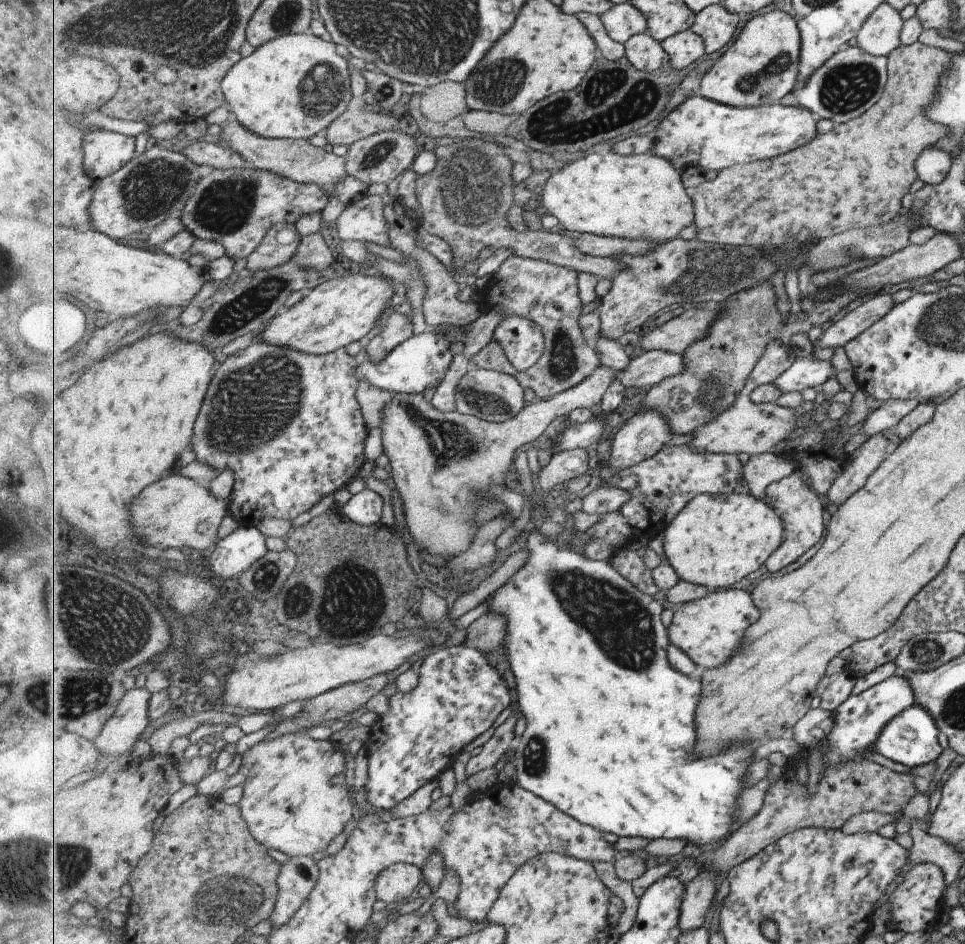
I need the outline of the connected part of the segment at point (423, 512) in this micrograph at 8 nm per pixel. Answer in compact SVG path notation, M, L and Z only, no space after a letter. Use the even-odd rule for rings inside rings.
M664 350L644 352L627 364L627 370L616 370L601 364L575 388L530 404L515 418L502 423L489 422L459 410L441 412L423 394L395 393L393 402L381 410L382 446L392 467L395 488L404 501L408 532L417 550L433 556L445 556L449 562L467 552L479 529L484 527L473 520L479 514L479 500L483 498L503 502L514 519L519 517L523 497L509 490L507 472L523 447L537 440L555 418L570 415L579 408L597 410L605 393L615 382L621 382L626 389L651 389L669 376L683 372L683 355Z

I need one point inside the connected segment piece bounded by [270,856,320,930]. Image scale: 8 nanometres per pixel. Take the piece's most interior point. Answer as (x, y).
(299, 875)

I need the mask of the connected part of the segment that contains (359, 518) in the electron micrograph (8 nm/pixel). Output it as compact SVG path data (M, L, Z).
M364 488L346 502L343 514L361 526L378 525L383 514L383 506L385 502L378 492Z

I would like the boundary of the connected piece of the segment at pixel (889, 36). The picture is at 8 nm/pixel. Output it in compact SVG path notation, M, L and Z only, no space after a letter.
M887 2L875 8L874 12L863 21L858 33L854 36L856 46L873 56L887 56L899 44L899 30L904 21Z

